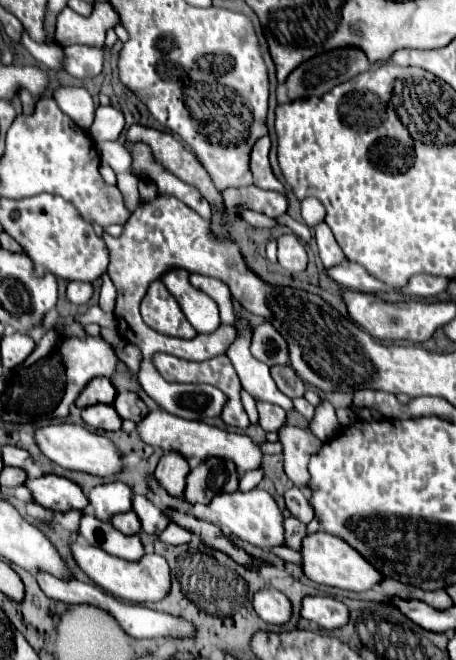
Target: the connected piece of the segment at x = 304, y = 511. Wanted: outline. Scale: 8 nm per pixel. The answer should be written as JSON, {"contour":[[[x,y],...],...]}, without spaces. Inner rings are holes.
{"contour":[[[292,487],[284,493],[284,499],[286,499],[286,507],[288,511],[294,515],[294,517],[300,517],[302,523],[310,523],[314,519],[314,513],[312,513],[312,503],[308,501],[308,495],[298,489],[298,487]]]}

